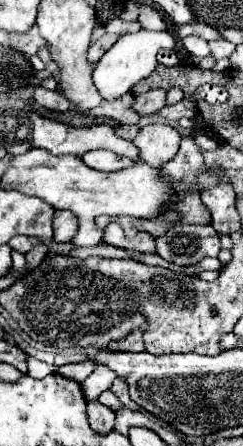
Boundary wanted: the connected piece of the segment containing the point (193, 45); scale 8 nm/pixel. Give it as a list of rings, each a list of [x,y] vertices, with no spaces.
[[[185,37],[185,39],[183,39],[183,47],[185,47],[191,55],[195,55],[195,57],[207,57],[207,55],[211,55],[207,41],[203,41],[203,39],[199,39],[199,37]]]

